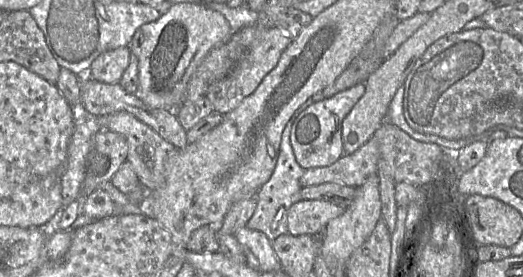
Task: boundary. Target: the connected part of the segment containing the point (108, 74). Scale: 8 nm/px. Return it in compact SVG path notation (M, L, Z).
M128 47L106 51L92 62L85 76L102 83L118 83L129 64L130 55Z

